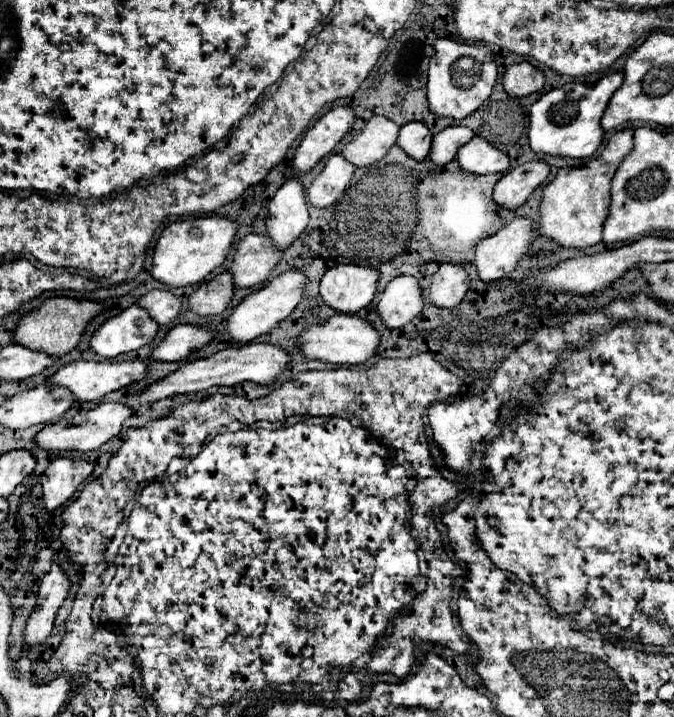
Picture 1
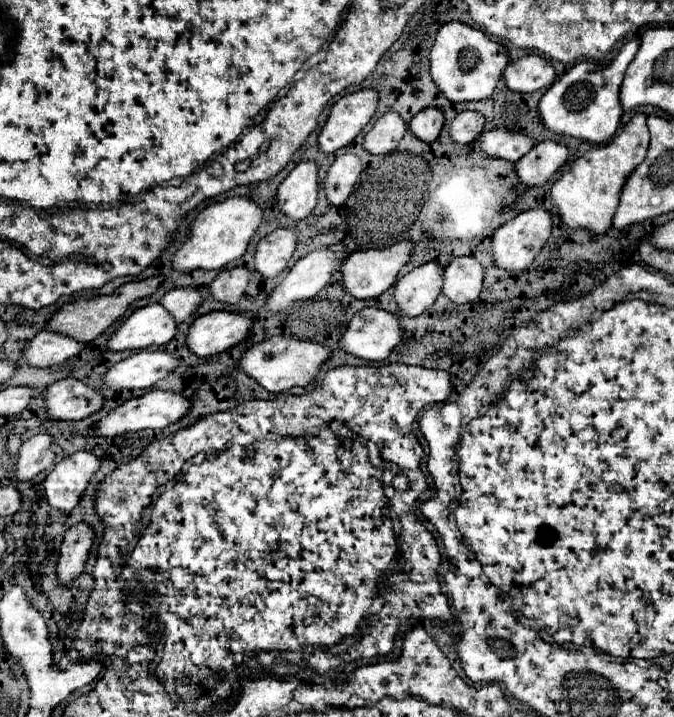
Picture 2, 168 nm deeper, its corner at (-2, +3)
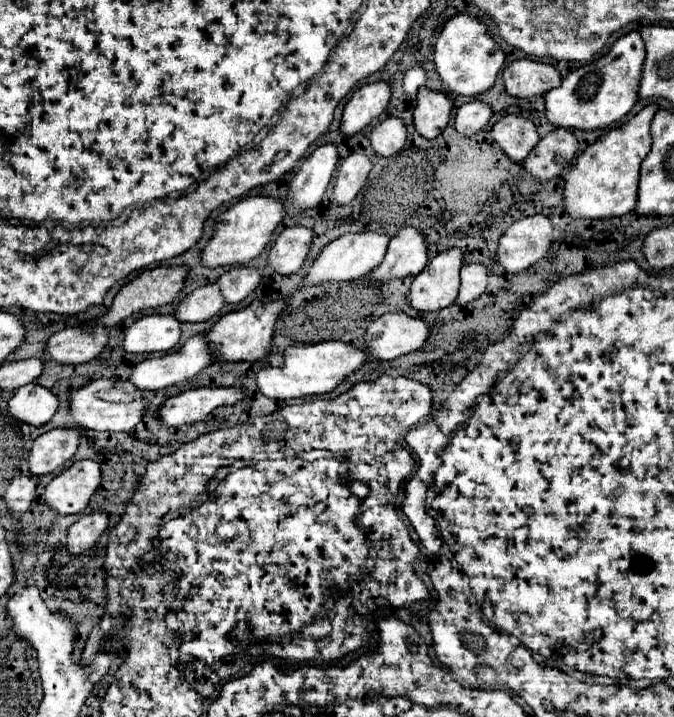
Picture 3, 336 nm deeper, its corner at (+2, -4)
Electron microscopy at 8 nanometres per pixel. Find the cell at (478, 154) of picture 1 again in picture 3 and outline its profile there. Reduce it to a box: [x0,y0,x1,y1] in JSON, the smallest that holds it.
[493,116,539,162]

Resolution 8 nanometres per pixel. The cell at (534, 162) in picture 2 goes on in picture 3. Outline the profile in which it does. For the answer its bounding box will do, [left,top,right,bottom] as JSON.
[523,128,577,180]

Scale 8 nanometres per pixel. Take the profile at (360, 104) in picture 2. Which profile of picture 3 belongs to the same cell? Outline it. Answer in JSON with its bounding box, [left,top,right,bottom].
[341,80,391,136]

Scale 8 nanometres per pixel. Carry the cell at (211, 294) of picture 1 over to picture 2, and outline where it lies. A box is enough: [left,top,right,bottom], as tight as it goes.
[209,267,249,305]

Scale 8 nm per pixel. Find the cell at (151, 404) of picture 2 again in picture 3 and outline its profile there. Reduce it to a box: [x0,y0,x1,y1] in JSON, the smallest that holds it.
[159,386,245,428]

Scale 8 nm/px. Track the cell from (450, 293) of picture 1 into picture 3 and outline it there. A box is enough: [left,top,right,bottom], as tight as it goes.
[457,264,489,304]

